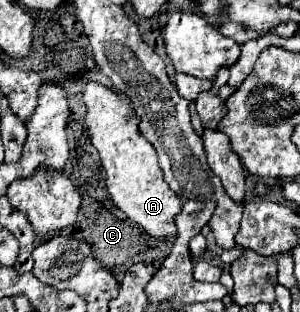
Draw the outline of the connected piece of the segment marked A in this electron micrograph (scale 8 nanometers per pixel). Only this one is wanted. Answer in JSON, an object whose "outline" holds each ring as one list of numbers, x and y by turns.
{"outline":[[87,81,83,99,87,105,85,123,91,133,91,143,99,151,103,169,107,171,107,191,111,201,129,219,139,223,151,237,163,241,177,237,175,217,181,213,181,199,165,183,157,163,157,153,153,151,153,145,141,135,139,119,133,107,123,103,117,93,95,81]]}

